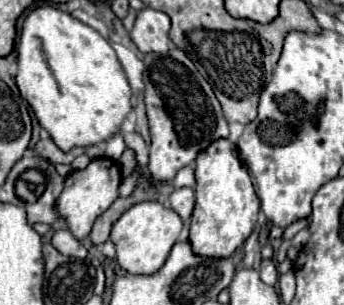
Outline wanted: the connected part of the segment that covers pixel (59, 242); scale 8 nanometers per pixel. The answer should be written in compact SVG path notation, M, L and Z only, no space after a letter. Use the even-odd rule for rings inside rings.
M63 229L63 231L57 231L51 239L51 245L63 253L63 255L71 255L71 257L77 257L77 259L85 259L87 255L87 249L71 235L71 231Z

